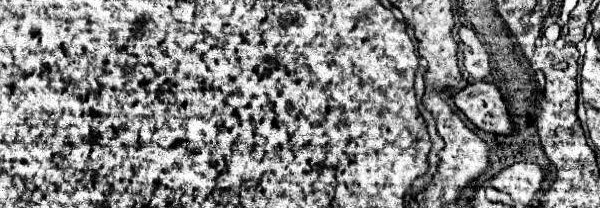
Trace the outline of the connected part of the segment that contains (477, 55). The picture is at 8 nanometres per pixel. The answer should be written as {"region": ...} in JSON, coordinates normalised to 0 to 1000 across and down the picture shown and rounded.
{"region":[[[768,130],[765,139],[765,178],[772,207],[772,284],[775,284],[775,332],[778,351],[795,380],[805,389],[815,351],[818,351],[818,284],[815,255],[808,245],[805,207],[798,197],[795,159],[785,130]]]}

